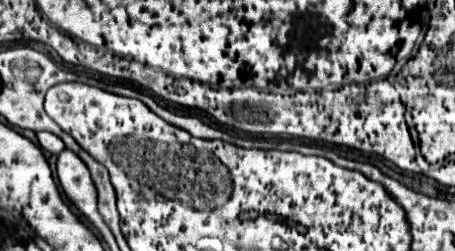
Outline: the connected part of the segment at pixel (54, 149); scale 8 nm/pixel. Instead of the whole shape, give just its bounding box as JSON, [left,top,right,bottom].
[38,132,64,154]

